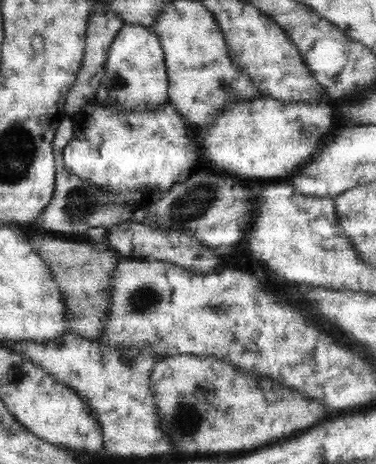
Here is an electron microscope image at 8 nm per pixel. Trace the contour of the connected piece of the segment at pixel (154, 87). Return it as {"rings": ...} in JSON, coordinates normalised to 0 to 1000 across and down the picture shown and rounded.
{"rings":[[[332,52],[316,67],[311,80],[295,93],[295,106],[285,114],[285,131],[279,131],[279,162],[269,170],[269,183],[258,196],[247,224],[269,224],[282,228],[295,224],[301,233],[351,237],[354,233],[378,233],[391,228],[410,237],[415,231],[449,220],[449,172],[439,136],[439,116],[434,99],[423,91],[423,80],[407,69],[402,58],[378,58],[364,52]]]}

